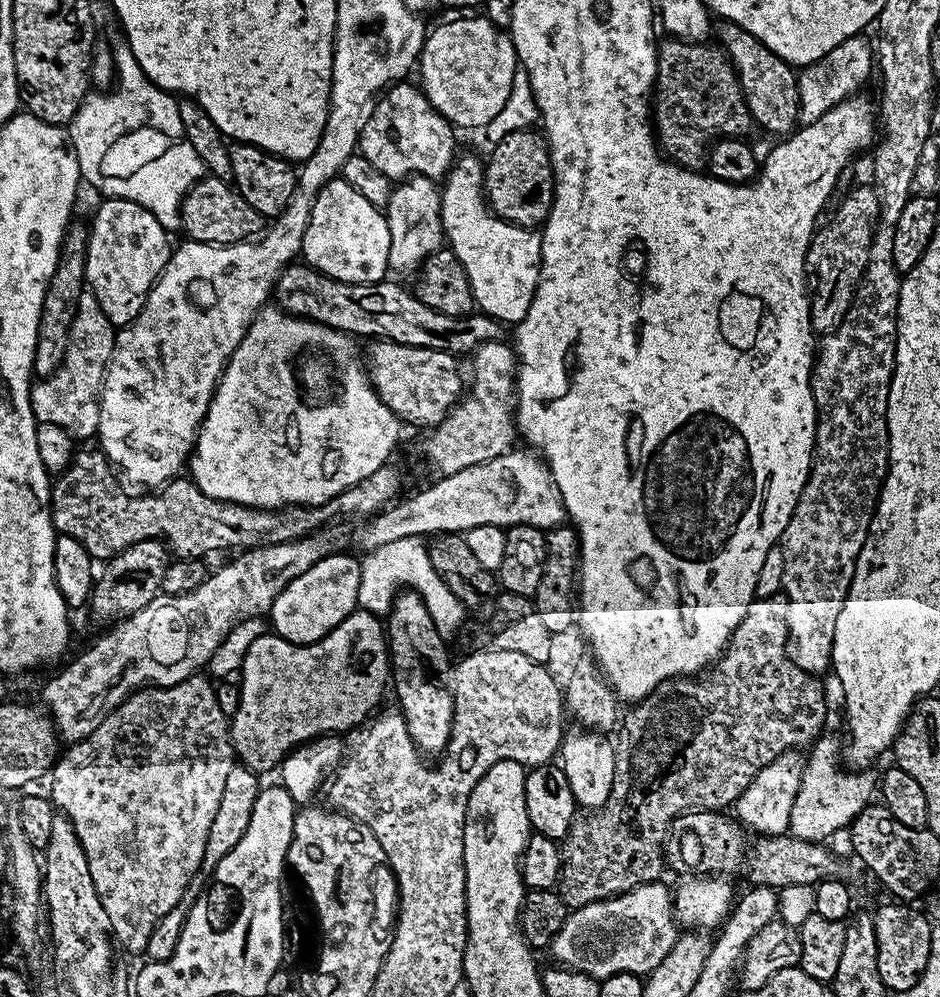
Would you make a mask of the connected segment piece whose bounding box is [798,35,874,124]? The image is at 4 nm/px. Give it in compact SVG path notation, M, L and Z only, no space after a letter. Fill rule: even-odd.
M863 35L851 36L842 42L830 54L814 64L807 65L799 73L800 115L804 124L813 124L822 114L826 114L834 105L842 103L861 91L860 87L874 72L874 48L864 41Z

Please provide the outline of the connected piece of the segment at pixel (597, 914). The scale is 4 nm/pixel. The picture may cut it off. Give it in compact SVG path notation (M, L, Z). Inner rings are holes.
M664 882L640 884L617 896L571 909L566 922L562 922L562 930L552 939L550 953L557 965L585 972L595 980L627 972L644 978L670 954L677 935L678 923L670 888L668 890Z

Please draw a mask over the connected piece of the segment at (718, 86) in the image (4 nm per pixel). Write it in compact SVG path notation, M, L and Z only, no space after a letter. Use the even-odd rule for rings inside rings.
M664 38L659 41L656 53L654 132L658 137L659 147L675 163L693 170L699 169L705 163L713 142L726 136L747 137L747 132L751 128L754 128L754 121L748 112L747 102L744 101L740 80L723 48L712 42L693 42L675 38Z

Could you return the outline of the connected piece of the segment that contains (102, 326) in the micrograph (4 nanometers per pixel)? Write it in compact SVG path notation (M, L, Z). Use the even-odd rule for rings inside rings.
M85 290L70 330L70 342L60 369L37 379L32 386L32 412L42 424L62 426L77 441L95 437L100 430L100 392L104 388L104 373L116 345L114 326L102 314L98 298Z

